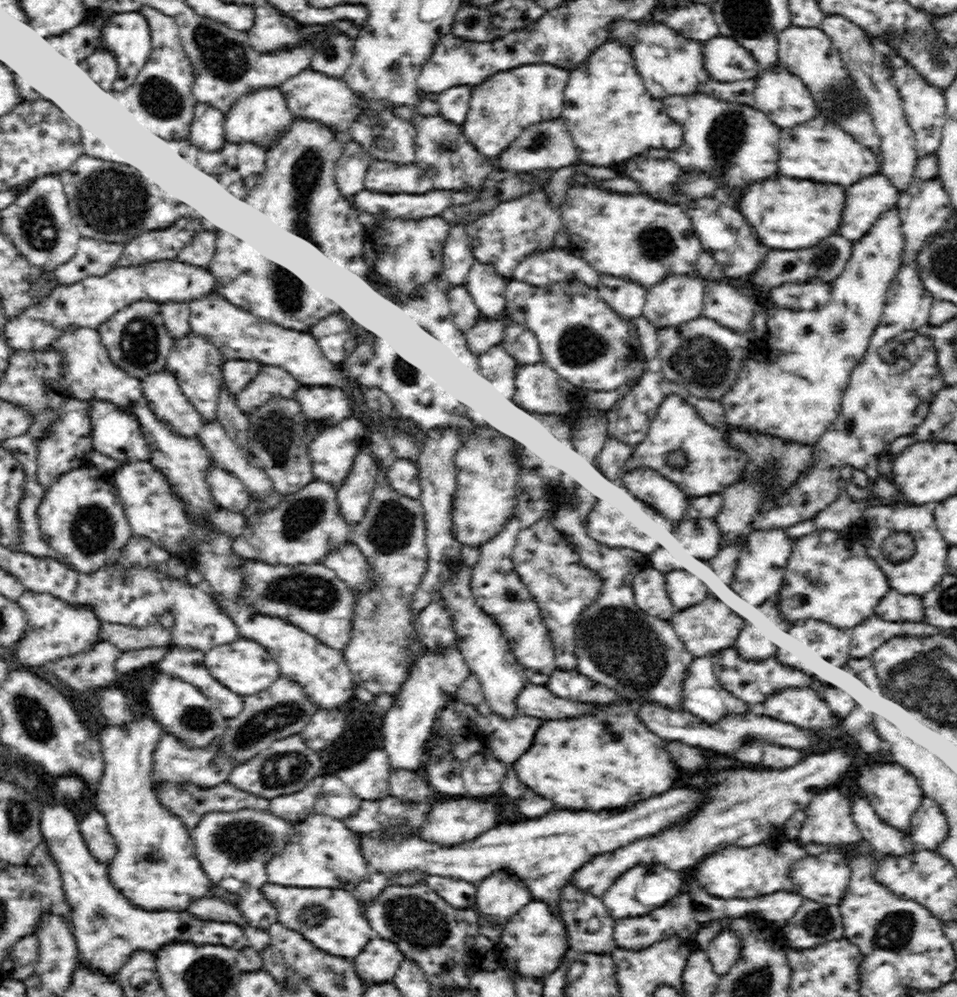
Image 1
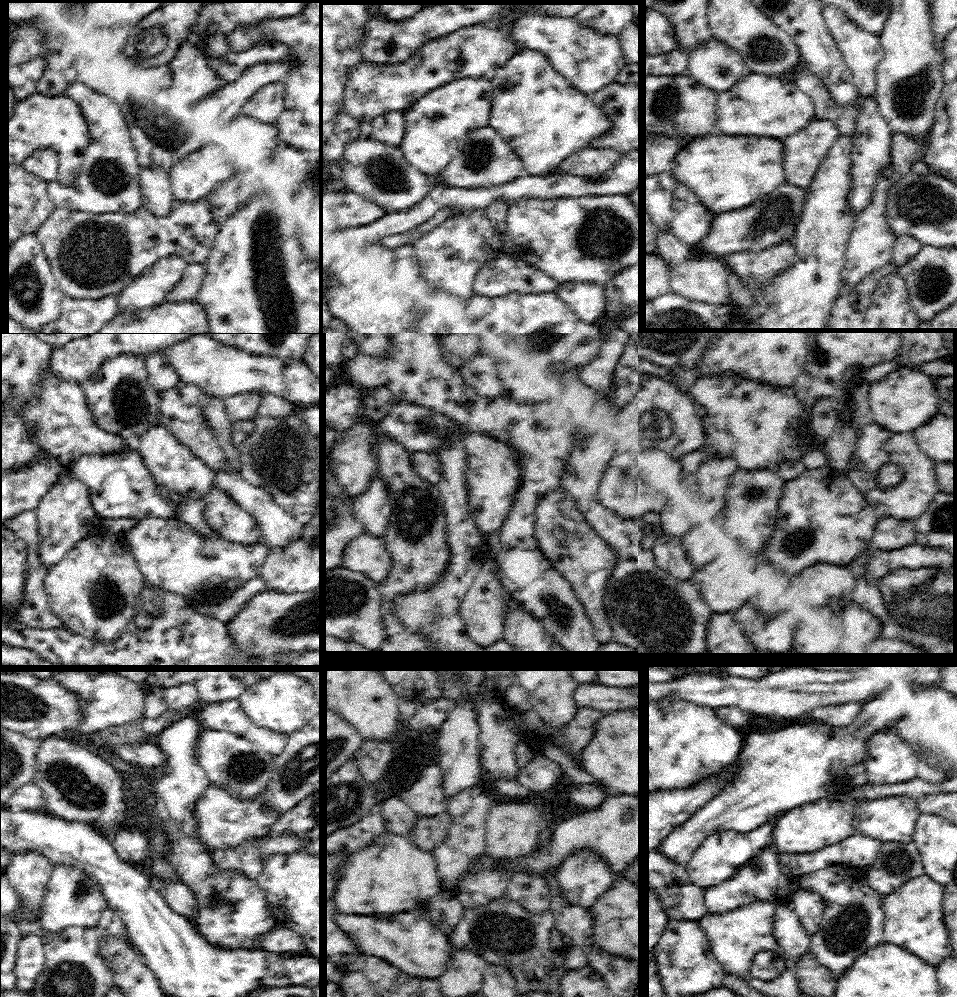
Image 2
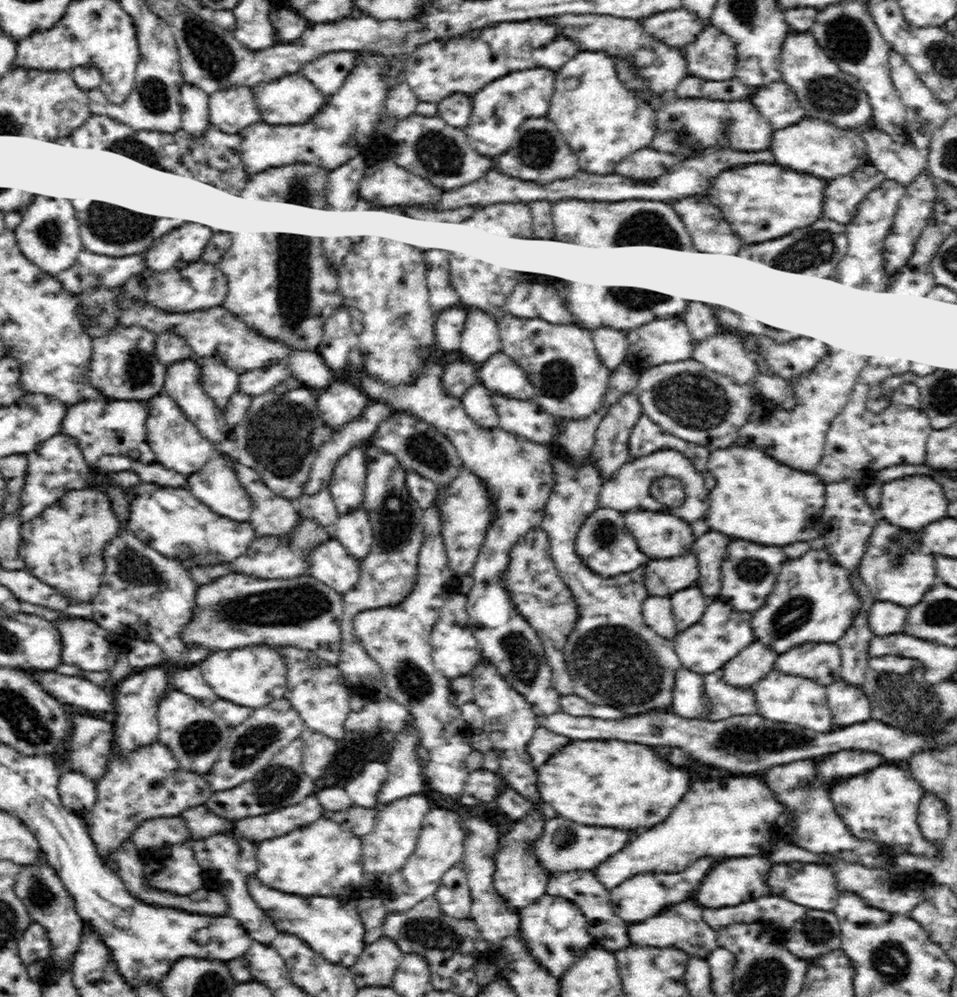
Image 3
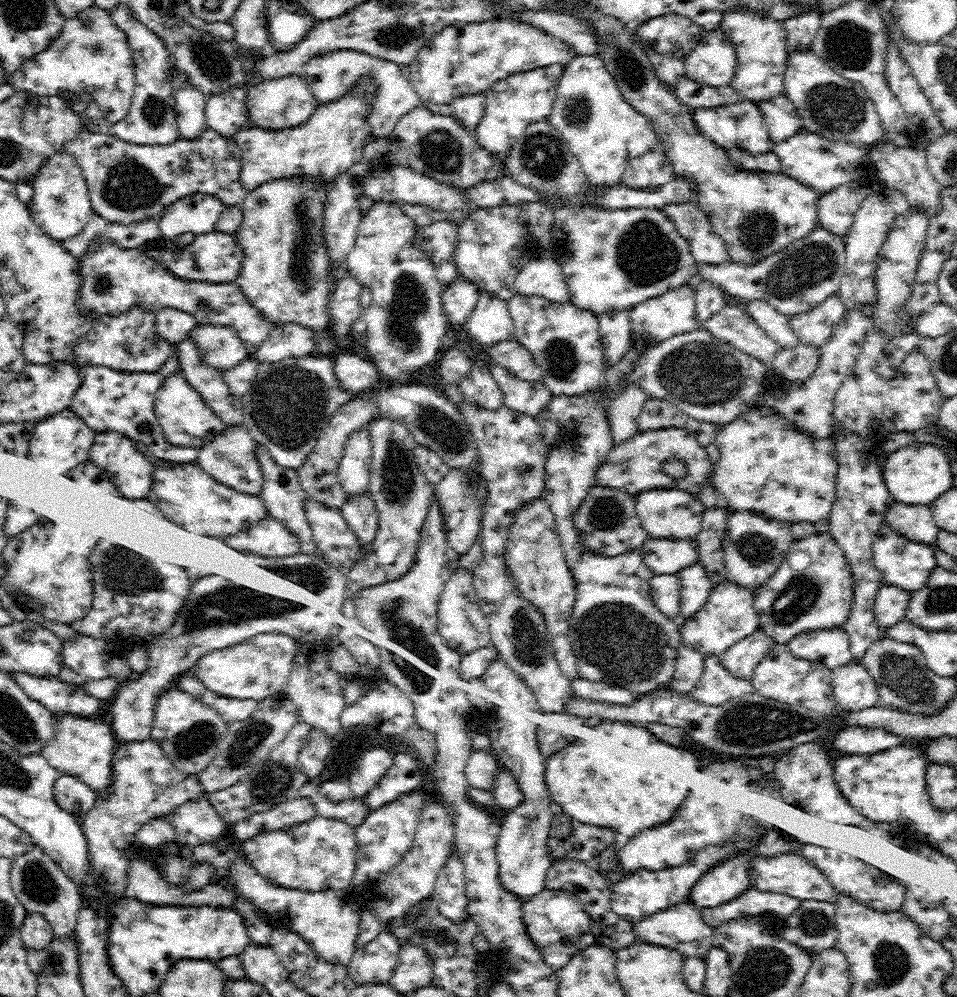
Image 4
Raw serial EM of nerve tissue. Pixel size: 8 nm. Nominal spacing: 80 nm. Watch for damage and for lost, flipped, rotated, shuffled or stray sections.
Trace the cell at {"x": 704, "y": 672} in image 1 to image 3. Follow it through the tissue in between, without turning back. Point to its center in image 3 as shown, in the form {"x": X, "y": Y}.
{"x": 688, "y": 702}

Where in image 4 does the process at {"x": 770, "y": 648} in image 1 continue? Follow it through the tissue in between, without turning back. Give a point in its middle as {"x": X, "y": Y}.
{"x": 740, "y": 660}

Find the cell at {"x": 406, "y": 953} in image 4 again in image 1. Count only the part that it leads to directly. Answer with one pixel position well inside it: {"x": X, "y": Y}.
{"x": 411, "y": 980}

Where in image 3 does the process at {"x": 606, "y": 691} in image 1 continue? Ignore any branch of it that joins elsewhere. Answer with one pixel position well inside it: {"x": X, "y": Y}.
{"x": 572, "y": 705}

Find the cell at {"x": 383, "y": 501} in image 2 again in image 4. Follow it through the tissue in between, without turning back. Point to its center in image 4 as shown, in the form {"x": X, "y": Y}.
{"x": 361, "y": 515}

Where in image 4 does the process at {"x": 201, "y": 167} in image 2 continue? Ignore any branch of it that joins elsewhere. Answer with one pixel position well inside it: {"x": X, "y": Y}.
{"x": 226, "y": 113}

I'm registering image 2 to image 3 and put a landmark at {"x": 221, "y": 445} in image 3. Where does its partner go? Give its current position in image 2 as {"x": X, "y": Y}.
{"x": 222, "y": 473}

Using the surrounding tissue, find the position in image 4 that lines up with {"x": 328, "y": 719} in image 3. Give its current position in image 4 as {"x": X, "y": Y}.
{"x": 330, "y": 705}

